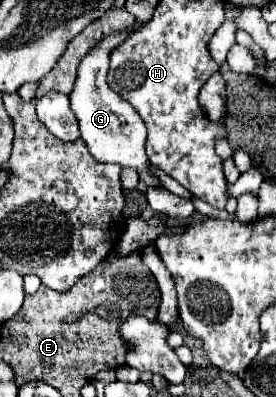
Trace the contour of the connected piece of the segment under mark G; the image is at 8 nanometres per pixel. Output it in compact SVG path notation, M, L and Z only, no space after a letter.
M135 21L135 25L131 25L131 29L121 29L117 33L111 33L109 37L101 39L101 43L97 43L81 59L79 69L77 69L77 79L75 79L73 91L69 95L69 101L71 101L71 109L77 117L81 137L87 143L89 153L97 161L117 163L117 165L123 165L123 167L135 167L143 175L141 181L145 181L147 185L159 185L159 181L147 173L149 159L145 155L145 137L147 137L145 123L141 121L137 111L121 95L117 95L113 89L109 89L109 85L107 85L109 53L117 45L121 45L131 33L135 33L139 27L141 27L141 23Z

